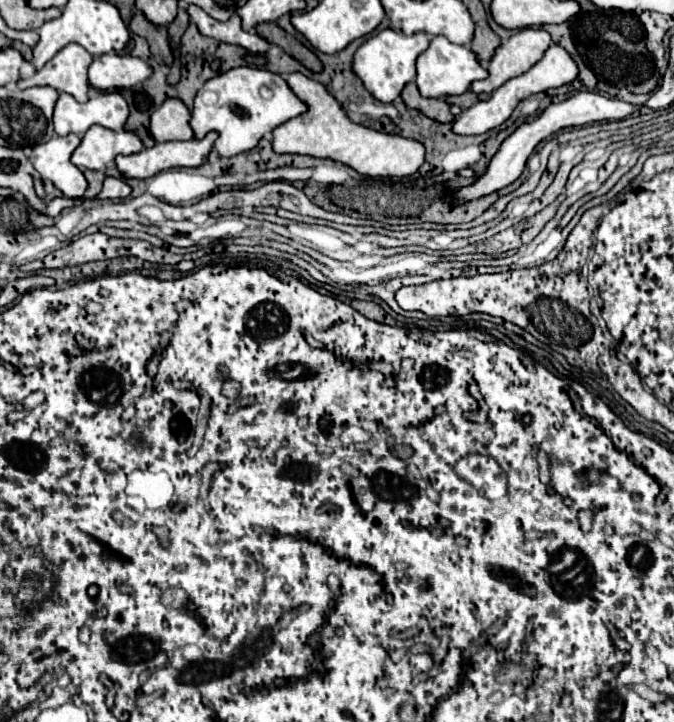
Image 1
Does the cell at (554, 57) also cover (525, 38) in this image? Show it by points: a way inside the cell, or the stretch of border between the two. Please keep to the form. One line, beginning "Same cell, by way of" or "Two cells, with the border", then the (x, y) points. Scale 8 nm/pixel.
Two cells, with the border (491, 94), (510, 79), (529, 71), (554, 44)

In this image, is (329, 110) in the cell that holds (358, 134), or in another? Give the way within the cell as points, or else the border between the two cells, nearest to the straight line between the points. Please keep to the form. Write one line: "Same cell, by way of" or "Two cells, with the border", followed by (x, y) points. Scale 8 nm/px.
Same cell, by way of (344, 125)

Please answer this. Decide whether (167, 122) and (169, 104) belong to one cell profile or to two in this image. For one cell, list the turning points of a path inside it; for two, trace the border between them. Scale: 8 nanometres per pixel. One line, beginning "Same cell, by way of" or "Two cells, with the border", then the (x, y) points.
Same cell, by way of (167, 113)

